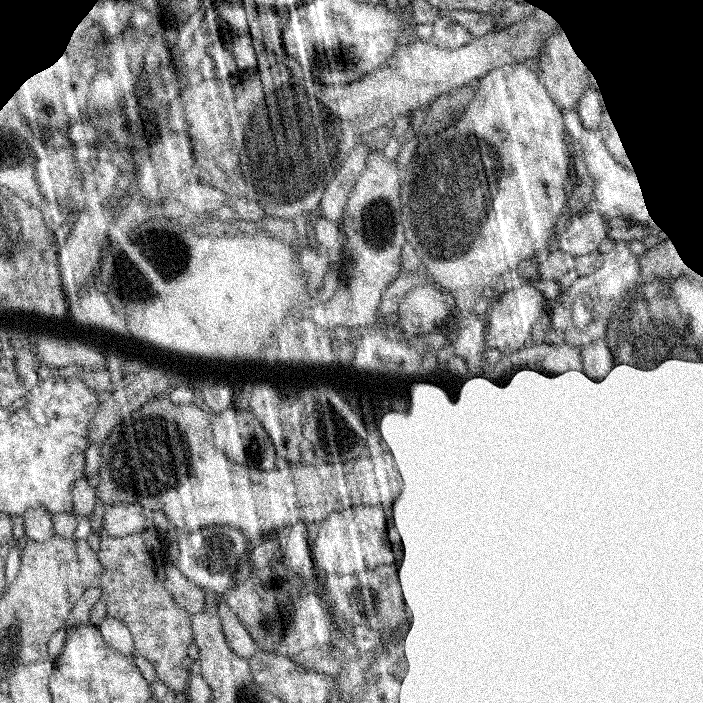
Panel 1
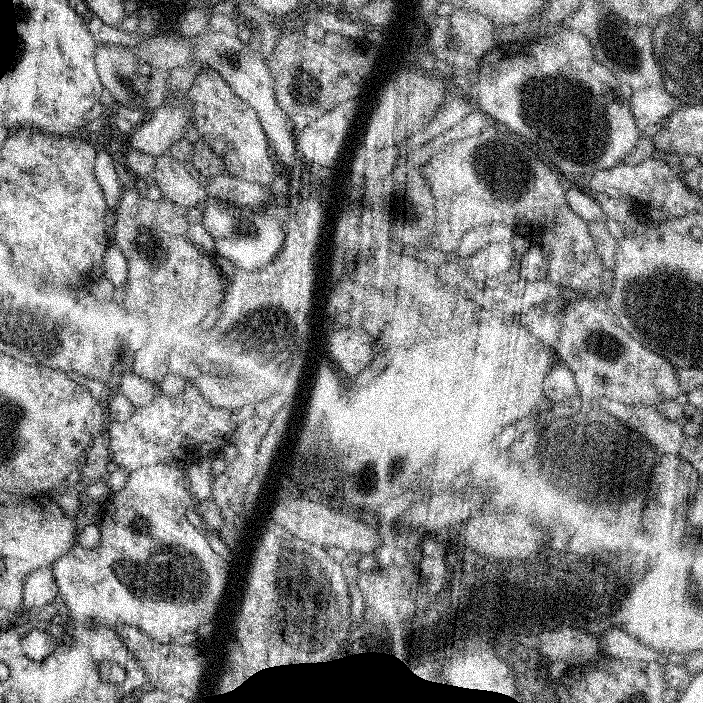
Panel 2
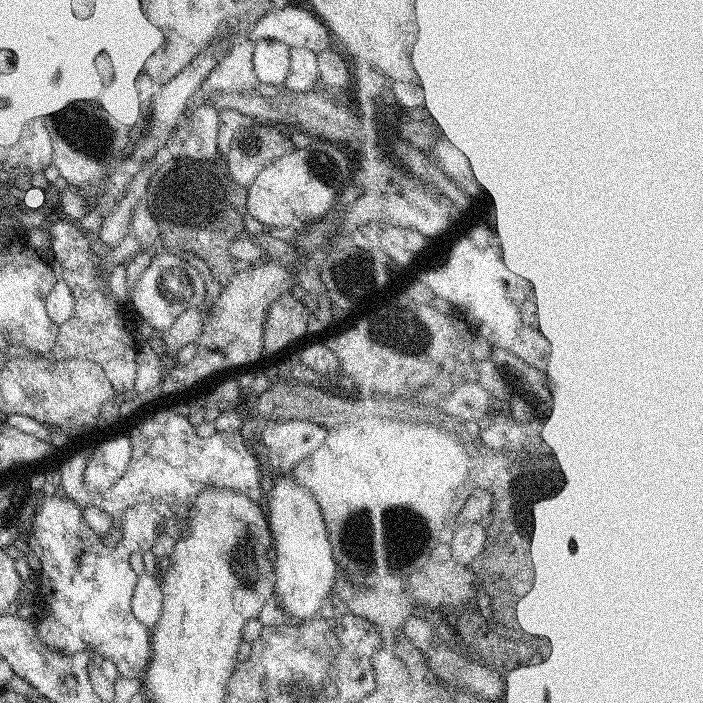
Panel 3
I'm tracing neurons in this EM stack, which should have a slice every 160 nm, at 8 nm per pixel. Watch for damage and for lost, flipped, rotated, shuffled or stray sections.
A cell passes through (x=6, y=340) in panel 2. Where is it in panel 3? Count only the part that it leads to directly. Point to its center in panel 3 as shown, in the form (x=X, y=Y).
(x=64, y=396)

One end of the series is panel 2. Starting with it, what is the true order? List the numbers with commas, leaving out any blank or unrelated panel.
2, 1, 3

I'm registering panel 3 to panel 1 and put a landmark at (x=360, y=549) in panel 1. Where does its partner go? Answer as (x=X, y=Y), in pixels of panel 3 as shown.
(x=291, y=179)

